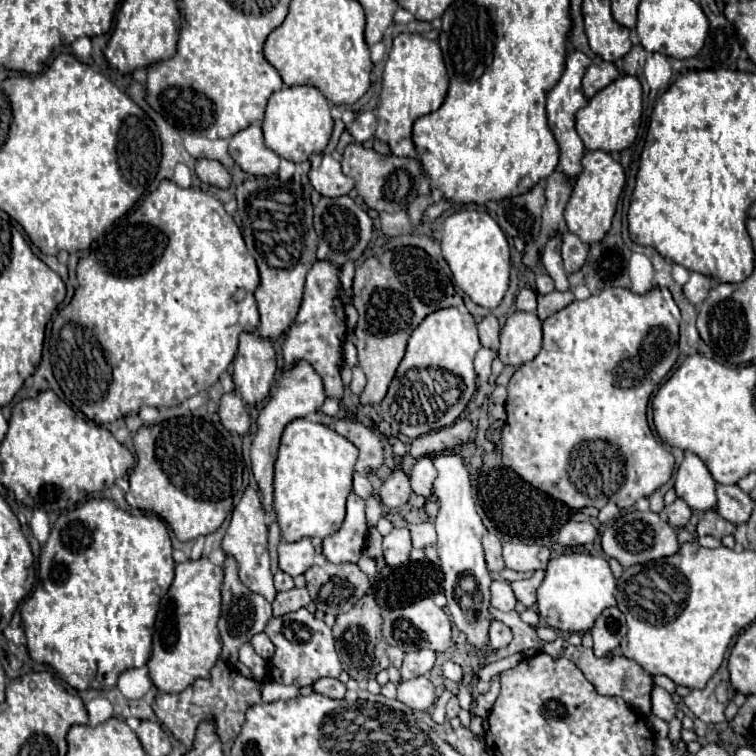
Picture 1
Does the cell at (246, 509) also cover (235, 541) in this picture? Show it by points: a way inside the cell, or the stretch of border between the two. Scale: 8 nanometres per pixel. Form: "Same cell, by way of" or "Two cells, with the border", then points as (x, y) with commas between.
Same cell, by way of (250, 528)

